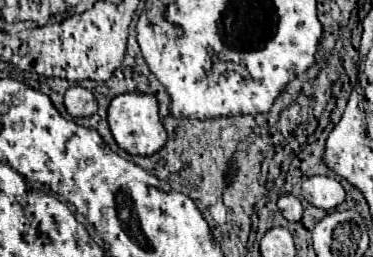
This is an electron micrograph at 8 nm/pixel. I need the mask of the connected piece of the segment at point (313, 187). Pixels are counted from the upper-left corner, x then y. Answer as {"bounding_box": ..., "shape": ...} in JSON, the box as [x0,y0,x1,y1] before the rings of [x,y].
{"bounding_box":[301,176,345,210],"shape":[[[313,176],[313,178],[307,178],[303,182],[303,190],[301,190],[303,198],[321,208],[321,210],[333,210],[337,208],[343,200],[345,200],[345,190],[343,186],[333,180],[333,178],[327,178],[327,176]]]}

